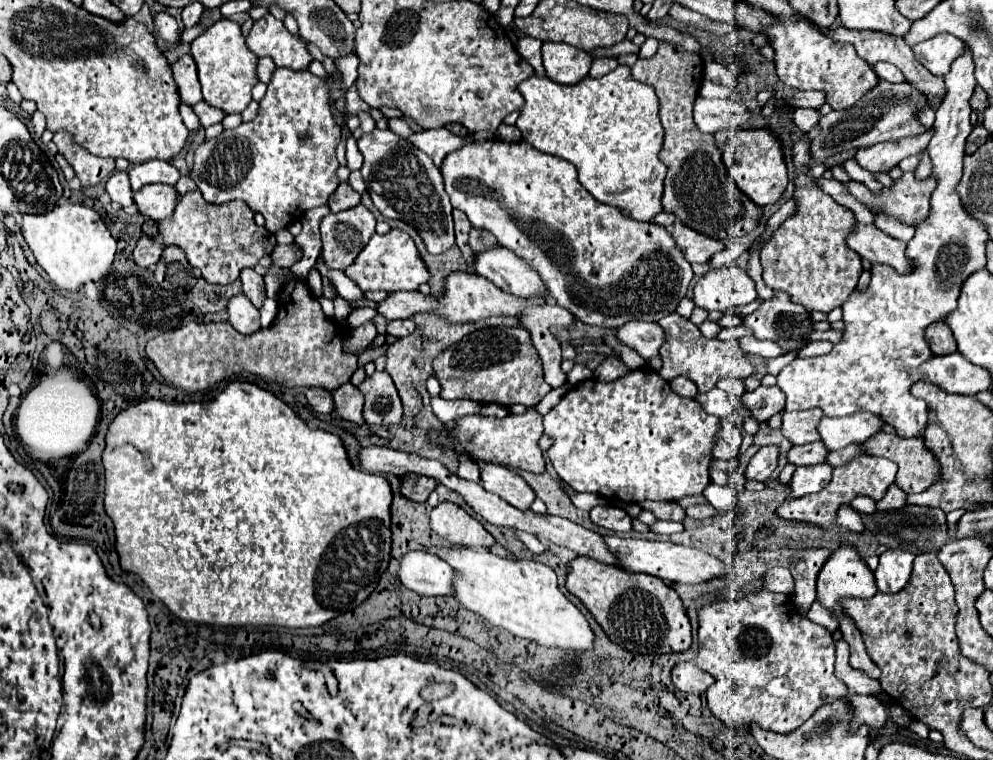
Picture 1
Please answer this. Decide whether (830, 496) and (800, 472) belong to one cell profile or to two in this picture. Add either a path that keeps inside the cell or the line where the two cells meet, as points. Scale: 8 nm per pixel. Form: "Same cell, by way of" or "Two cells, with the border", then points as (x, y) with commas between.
Two cells, with the border (788, 497), (801, 498), (805, 495), (819, 493), (819, 491), (822, 491), (831, 482), (833, 468)

